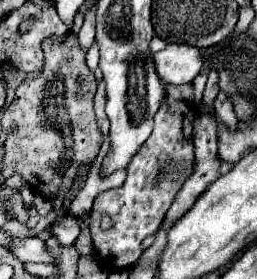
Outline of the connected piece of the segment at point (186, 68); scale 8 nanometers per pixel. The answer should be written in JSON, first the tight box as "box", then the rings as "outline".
{"box":[152,44,204,84],"outline":[[[168,44],[152,56],[158,78],[164,84],[190,84],[204,68],[204,58],[198,48],[188,44]]]}

